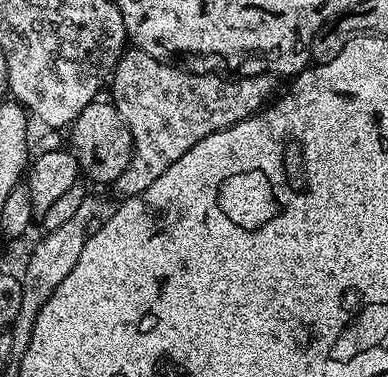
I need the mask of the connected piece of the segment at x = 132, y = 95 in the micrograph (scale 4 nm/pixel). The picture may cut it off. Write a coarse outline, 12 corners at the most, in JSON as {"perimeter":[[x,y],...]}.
{"perimeter":[[130,48],[111,100],[133,140],[115,183],[147,191],[199,139],[274,96],[274,78],[188,73]]}

